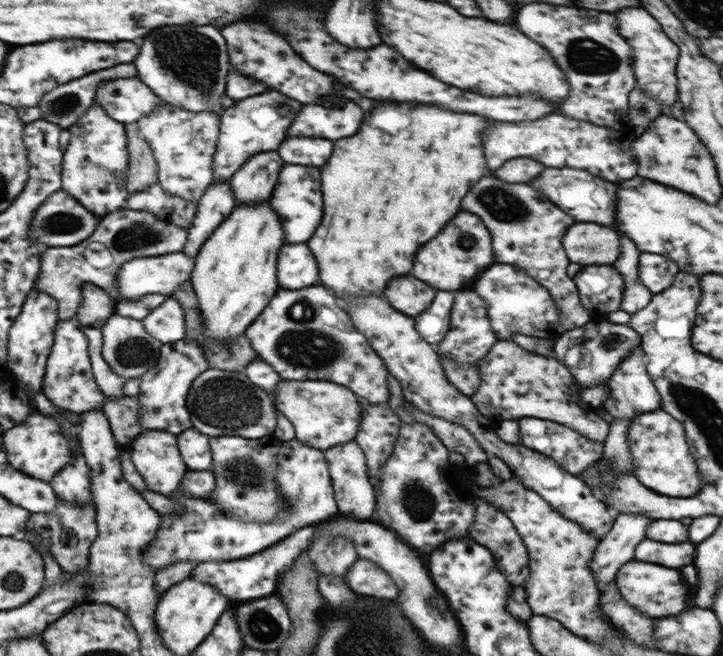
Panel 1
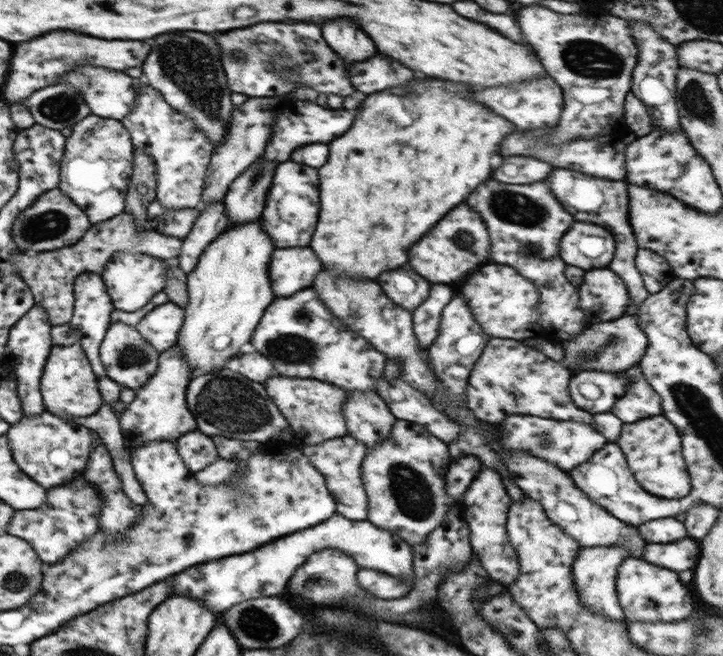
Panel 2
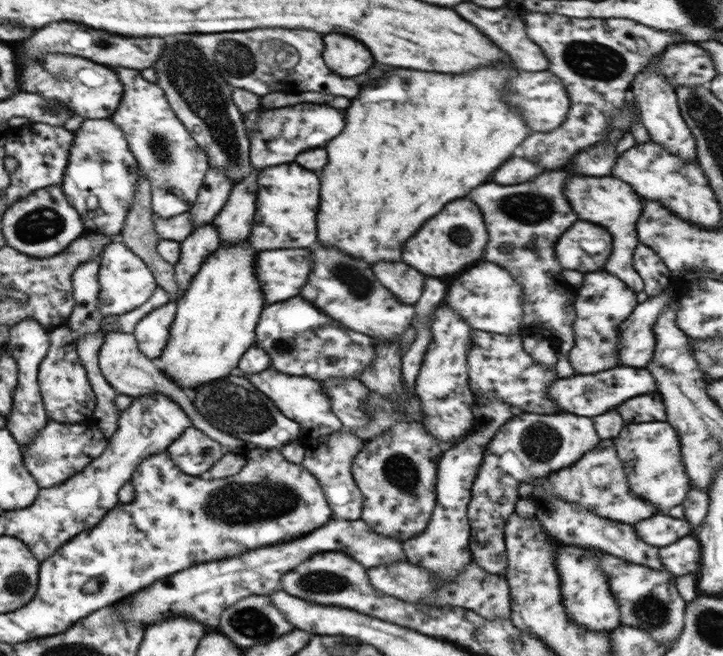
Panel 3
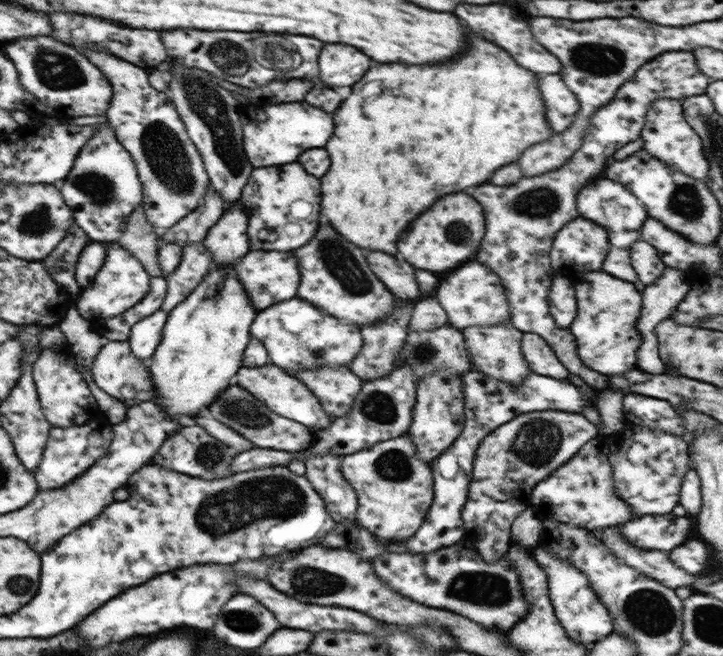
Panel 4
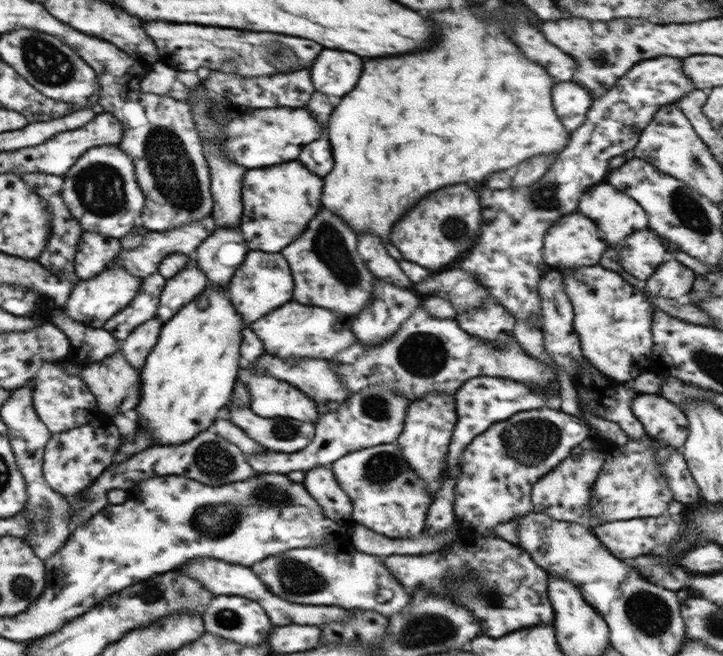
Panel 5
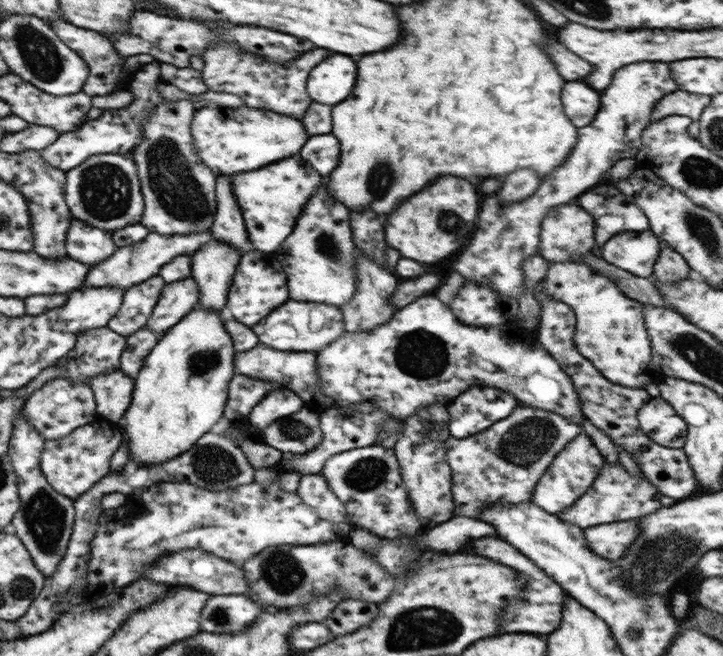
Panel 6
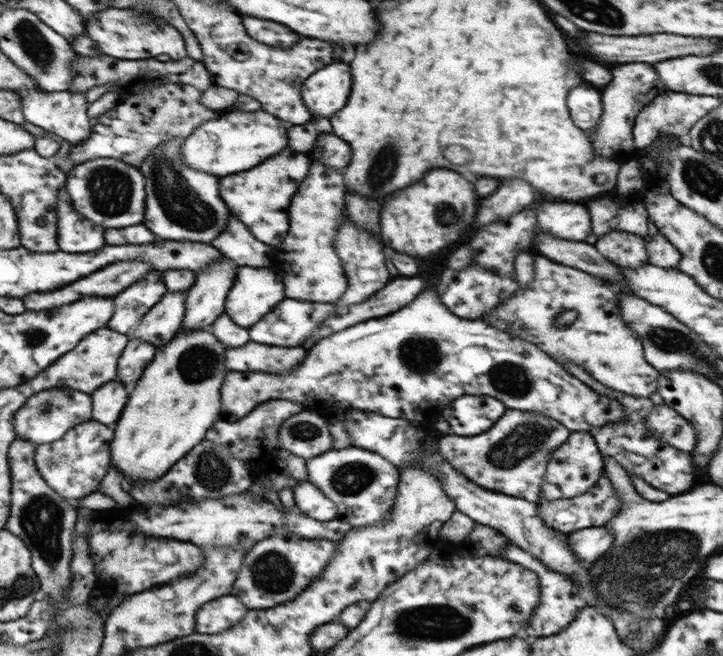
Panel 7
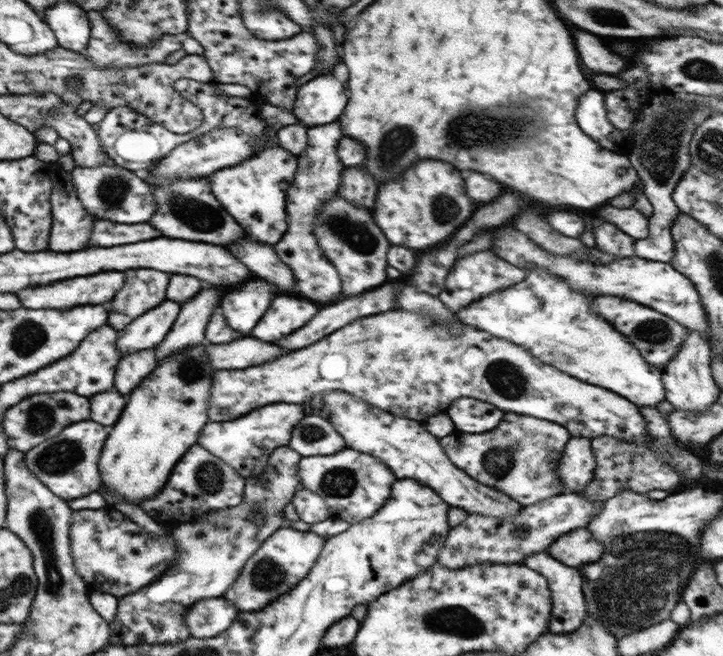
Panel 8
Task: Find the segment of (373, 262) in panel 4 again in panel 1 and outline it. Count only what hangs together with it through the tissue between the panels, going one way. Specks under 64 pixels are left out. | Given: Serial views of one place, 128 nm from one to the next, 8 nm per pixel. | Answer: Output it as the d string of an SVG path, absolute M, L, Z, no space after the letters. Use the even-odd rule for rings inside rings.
M396 276L388 282L384 294L396 310L414 318L430 306L436 290L414 276Z

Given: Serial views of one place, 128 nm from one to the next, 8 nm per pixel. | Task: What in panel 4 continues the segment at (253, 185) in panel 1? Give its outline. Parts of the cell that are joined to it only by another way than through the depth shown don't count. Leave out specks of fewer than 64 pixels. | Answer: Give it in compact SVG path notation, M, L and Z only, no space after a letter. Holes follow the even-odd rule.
M238 204L226 210L226 214L212 226L203 240L214 265L234 266L243 258L249 251L247 228L248 216L244 216L244 210Z

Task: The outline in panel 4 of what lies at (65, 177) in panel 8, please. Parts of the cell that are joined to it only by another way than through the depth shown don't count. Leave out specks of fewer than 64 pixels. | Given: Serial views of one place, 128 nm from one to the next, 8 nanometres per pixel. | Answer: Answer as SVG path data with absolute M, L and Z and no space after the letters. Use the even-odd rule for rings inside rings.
M90 240L82 249L75 266L76 284L78 284L80 290L90 288L92 280L104 264L108 247L109 243L107 242Z

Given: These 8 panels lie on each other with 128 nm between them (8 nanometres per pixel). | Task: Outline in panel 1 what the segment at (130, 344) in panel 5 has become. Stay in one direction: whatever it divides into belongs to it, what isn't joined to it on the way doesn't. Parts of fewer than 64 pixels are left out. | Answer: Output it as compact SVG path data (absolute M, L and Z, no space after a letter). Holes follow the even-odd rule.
M170 296L141 321L146 332L162 344L172 344L185 337L184 309Z

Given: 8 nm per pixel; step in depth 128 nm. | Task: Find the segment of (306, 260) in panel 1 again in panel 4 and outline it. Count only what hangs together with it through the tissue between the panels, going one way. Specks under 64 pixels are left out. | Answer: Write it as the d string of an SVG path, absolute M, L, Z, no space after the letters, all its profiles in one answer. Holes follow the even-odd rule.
M249 250L242 259L234 264L233 270L249 296L250 304L258 312L276 304L276 302L282 302L282 300L288 300L288 298L296 296L296 288L298 288L298 282L300 282L300 270L296 268L296 260L290 252Z

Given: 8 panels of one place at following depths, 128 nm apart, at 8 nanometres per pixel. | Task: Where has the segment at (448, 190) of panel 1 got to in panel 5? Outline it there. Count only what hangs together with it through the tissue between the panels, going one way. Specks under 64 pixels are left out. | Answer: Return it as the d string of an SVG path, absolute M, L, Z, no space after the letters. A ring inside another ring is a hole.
M470 6L462 8L458 12L454 12L454 10L428 12L428 18L432 18L434 28L436 28L434 44L428 50L420 50L420 52L412 52L412 54L404 54L404 56L392 56L392 58L372 58L372 60L364 62L364 72L362 72L356 88L348 96L344 96L342 100L337 100L340 104L334 107L327 124L328 138L330 138L328 142L332 144L332 152L334 152L332 154L334 156L334 168L324 178L322 204L328 206L328 210L342 216L354 228L354 232L358 232L358 234L360 232L378 234L384 240L389 255L394 256L396 260L400 260L402 256L400 256L400 251L388 242L390 228L392 228L394 222L398 222L406 214L408 208L412 208L428 192L434 192L434 190L438 190L442 186L468 182L468 180L482 182L492 172L500 172L500 170L508 170L512 166L518 166L526 158L532 158L532 156L538 156L538 154L560 153L568 145L570 137L570 132L562 124L553 105L552 89L556 80L541 64L530 62L520 52L520 48L510 40L510 36L506 34L506 30L512 26L510 18L506 18L502 14L500 20L484 20Z

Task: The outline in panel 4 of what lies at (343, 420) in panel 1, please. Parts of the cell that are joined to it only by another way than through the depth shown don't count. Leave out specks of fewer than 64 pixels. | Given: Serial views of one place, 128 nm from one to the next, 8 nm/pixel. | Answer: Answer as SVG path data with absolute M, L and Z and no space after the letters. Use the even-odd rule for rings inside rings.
M272 363L258 368L240 367L240 370L230 379L229 386L236 384L253 394L272 412L276 412L276 414L312 430L320 430L332 424L333 418L326 414L312 391L299 378L296 378L293 374L286 374L279 366L272 366Z

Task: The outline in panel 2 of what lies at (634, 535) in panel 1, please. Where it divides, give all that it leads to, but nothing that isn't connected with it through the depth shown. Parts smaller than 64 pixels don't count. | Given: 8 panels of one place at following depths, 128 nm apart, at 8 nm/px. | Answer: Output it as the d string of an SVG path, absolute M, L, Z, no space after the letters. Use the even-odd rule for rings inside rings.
M619 544L619 546L594 546L580 547L575 561L572 563L571 573L575 589L580 592L579 602L584 608L605 616L612 621L624 621L625 614L620 606L615 580L618 572L618 565L625 558L630 557L629 550Z

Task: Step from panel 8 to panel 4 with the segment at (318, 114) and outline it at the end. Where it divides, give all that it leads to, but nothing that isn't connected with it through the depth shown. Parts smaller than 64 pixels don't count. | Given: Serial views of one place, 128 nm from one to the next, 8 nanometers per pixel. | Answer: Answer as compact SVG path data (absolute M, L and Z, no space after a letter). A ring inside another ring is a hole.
M326 44L322 48L318 66L322 82L326 82L331 89L344 88L356 84L364 76L370 60L352 46Z

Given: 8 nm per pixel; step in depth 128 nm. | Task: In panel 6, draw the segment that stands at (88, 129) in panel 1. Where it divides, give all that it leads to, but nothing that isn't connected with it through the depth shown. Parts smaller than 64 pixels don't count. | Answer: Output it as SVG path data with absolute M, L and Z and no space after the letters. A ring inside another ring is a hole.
M95 155L66 173L65 202L74 219L104 230L120 230L140 222L144 214L141 182L130 156Z

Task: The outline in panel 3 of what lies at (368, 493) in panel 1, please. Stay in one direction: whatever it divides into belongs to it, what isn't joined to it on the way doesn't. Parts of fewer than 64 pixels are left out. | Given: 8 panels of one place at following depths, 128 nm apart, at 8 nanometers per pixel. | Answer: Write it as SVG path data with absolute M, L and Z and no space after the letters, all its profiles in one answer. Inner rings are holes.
M348 431L330 433L327 438L326 442L308 445L308 452L302 465L316 477L320 488L324 491L326 502L332 509L334 519L358 520L361 518L364 497L352 476L351 464L356 453L360 452L366 442Z

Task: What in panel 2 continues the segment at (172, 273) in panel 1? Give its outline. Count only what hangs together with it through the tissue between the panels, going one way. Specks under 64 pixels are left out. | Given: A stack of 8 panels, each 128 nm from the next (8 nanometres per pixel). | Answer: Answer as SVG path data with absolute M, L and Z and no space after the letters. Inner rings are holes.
M116 252L105 264L102 281L107 286L112 304L124 312L140 310L158 292L166 286L166 269L170 265L178 266L176 260L168 261L142 253Z

